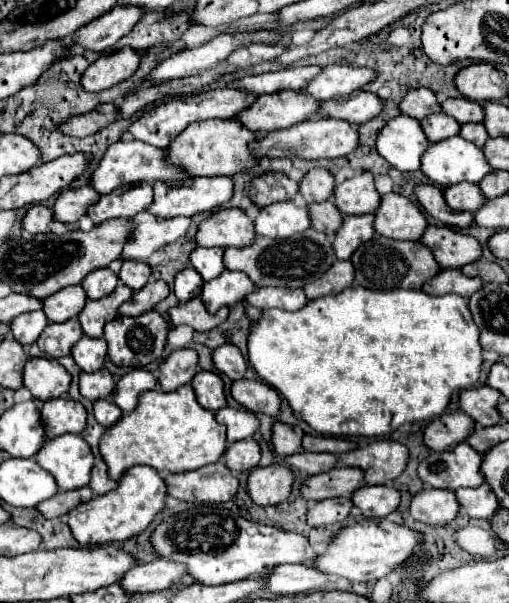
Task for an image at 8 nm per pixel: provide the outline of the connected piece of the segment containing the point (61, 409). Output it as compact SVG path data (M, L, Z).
M60 397L42 405L42 423L46 437L54 439L64 433L82 433L86 427L86 409L80 401Z

